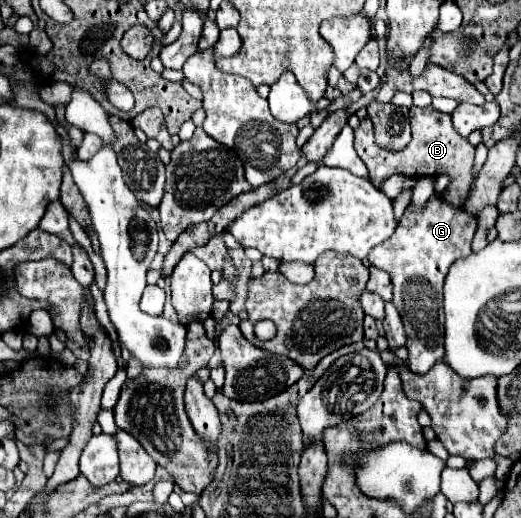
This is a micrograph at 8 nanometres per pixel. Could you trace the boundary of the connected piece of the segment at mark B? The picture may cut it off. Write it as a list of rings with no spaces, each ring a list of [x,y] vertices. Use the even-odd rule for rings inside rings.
[[[431,105],[429,107],[411,107],[409,121],[411,121],[411,135],[413,135],[411,143],[403,151],[393,153],[393,151],[381,149],[375,143],[371,119],[369,117],[361,119],[359,127],[355,129],[355,151],[363,159],[363,163],[367,165],[371,181],[375,185],[379,185],[391,175],[407,175],[407,177],[449,175],[451,183],[449,183],[443,199],[449,201],[451,205],[461,207],[467,193],[469,193],[469,185],[471,185],[471,167],[473,167],[473,155],[475,155],[473,145],[455,133],[455,129],[451,127],[449,113],[441,113]]]

